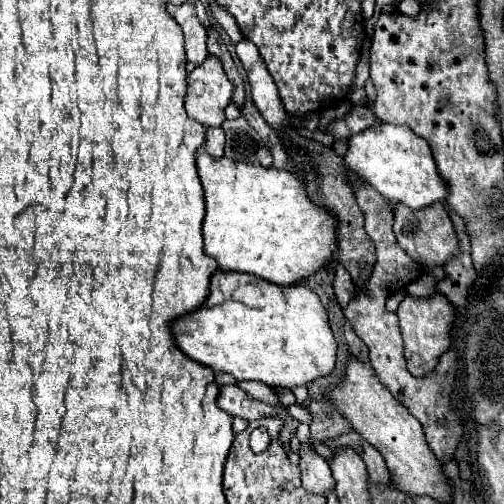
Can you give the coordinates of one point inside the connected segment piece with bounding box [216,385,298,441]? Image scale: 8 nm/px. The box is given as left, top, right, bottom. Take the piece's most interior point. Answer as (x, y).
(230, 399)

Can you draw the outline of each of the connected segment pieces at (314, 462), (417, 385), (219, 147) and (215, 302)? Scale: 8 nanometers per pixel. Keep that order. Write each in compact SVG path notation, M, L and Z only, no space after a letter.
M300 445L300 469L302 469L302 485L310 493L328 495L334 489L334 477L328 467L328 461L320 457L308 445Z
M358 179L354 181L354 195L358 199L358 205L364 213L364 229L368 233L368 237L374 241L376 245L376 269L372 271L372 277L366 281L364 287L356 289L354 297L350 299L350 303L344 307L344 315L346 319L352 323L356 335L366 343L368 351L370 351L370 363L380 379L382 385L386 385L390 389L390 393L420 421L426 441L430 445L430 449L434 451L436 459L440 463L452 461L452 455L460 443L460 437L464 433L462 421L454 409L452 403L452 393L456 387L456 351L450 348L445 352L438 361L431 375L424 377L414 377L408 369L406 369L406 359L402 353L402 337L400 337L400 329L398 329L398 317L394 313L388 313L384 303L390 295L394 295L396 291L404 289L410 281L418 279L424 271L424 267L420 263L416 263L412 257L408 257L396 243L394 233L392 233L392 209L386 197L382 197L372 185L368 185L366 181Z
M222 127L206 131L206 153L210 153L212 157L224 155L224 131L222 131Z
M216 271L210 279L210 295L196 311L180 315L172 323L172 335L178 349L190 359L210 367L212 371L230 373L238 381L262 381L268 387L296 387L306 385L318 377L328 375L336 363L336 341L328 327L328 315L318 295L308 287L274 285L248 273Z

